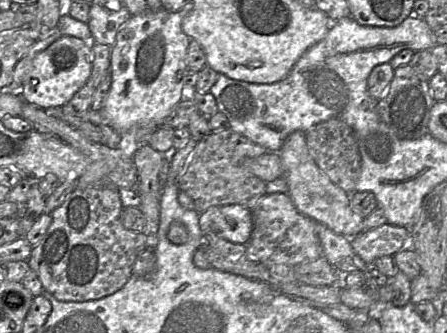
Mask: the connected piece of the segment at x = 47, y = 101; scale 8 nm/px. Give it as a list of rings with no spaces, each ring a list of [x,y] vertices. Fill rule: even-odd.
[[[63,35],[35,56],[17,92],[25,102],[42,109],[61,108],[89,79],[92,72],[92,60],[93,53],[89,43],[79,38]]]

